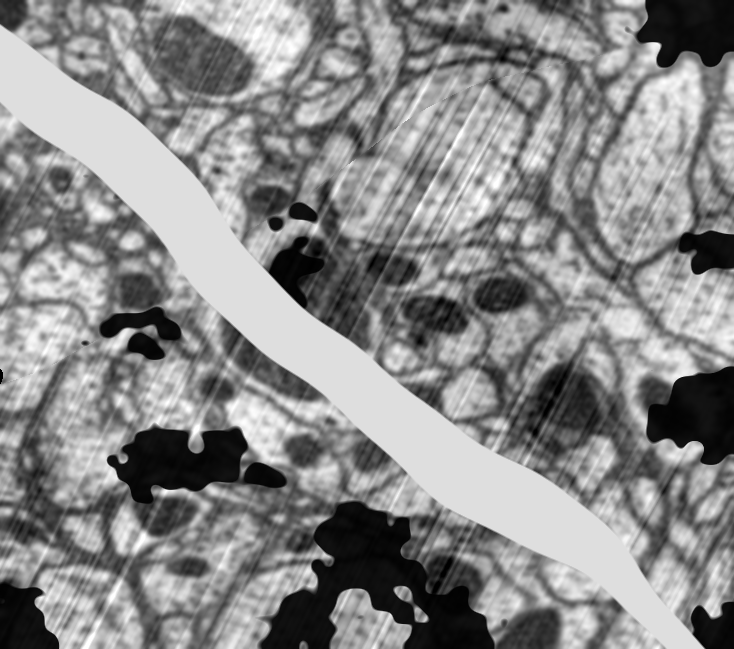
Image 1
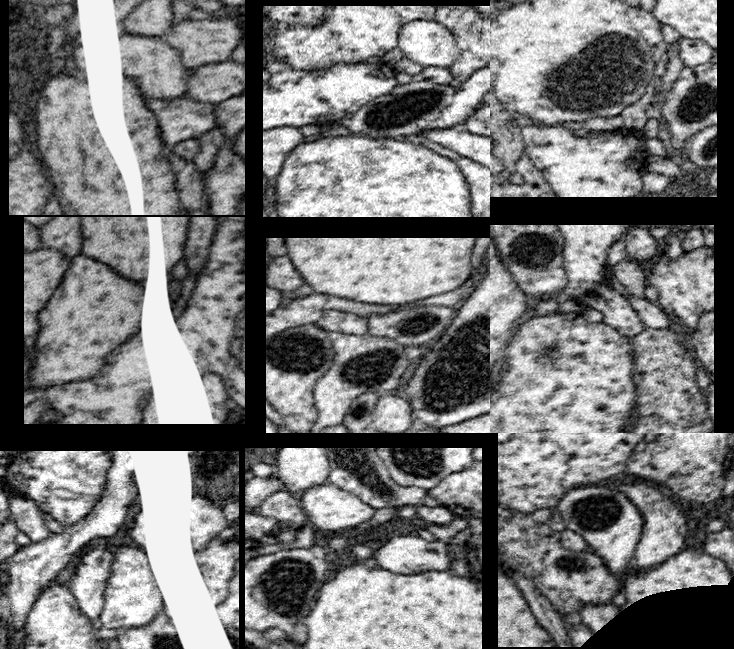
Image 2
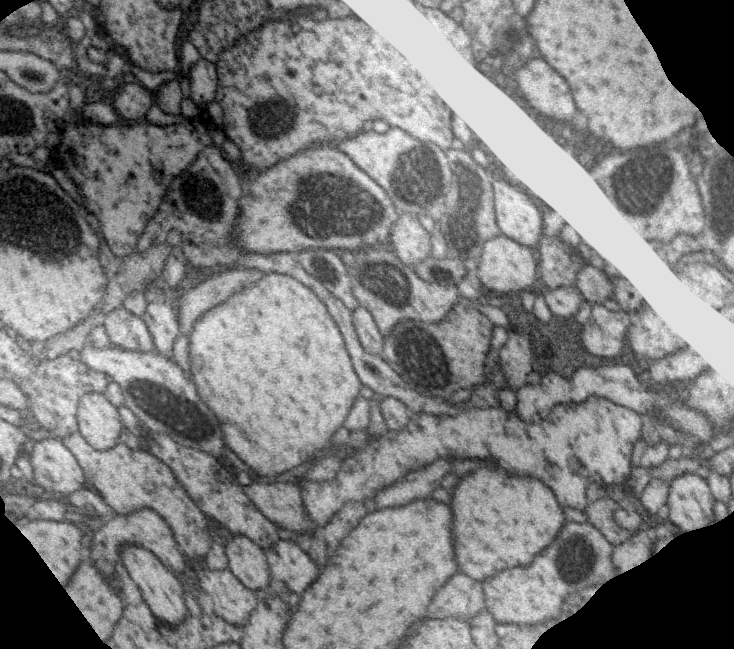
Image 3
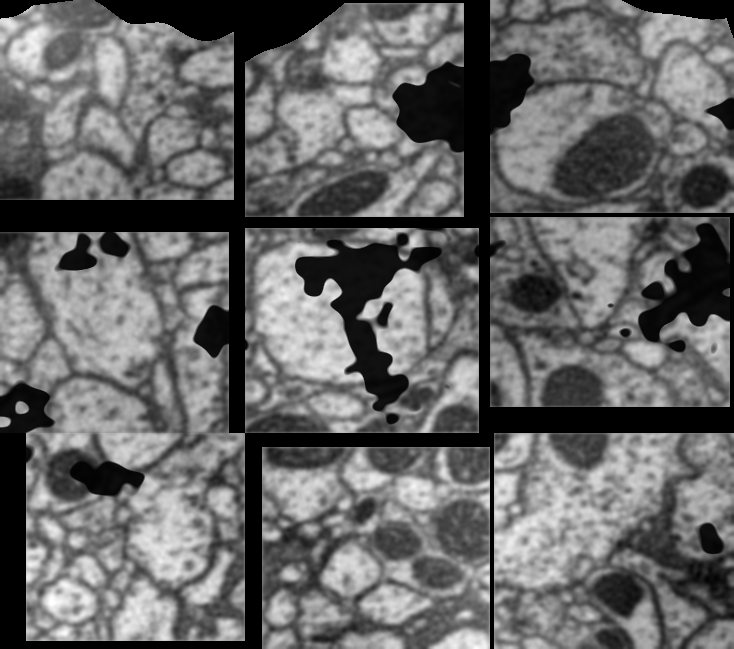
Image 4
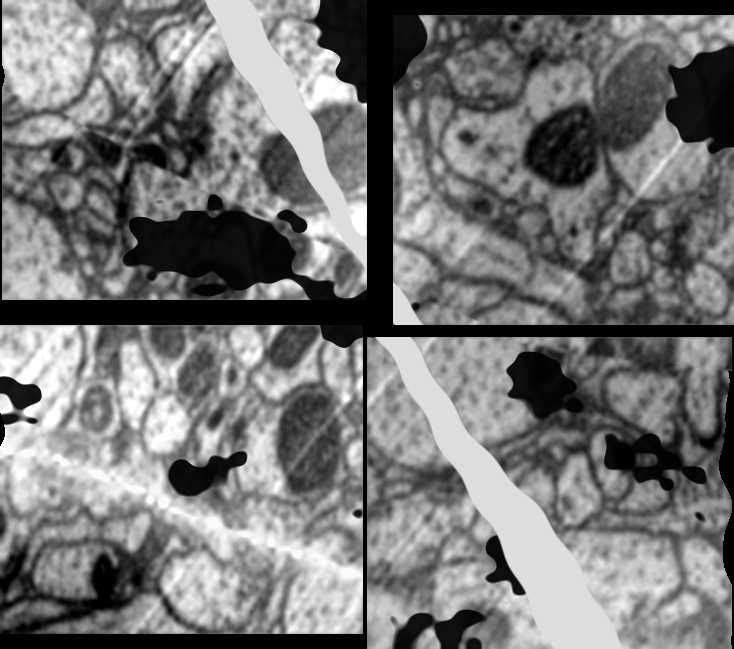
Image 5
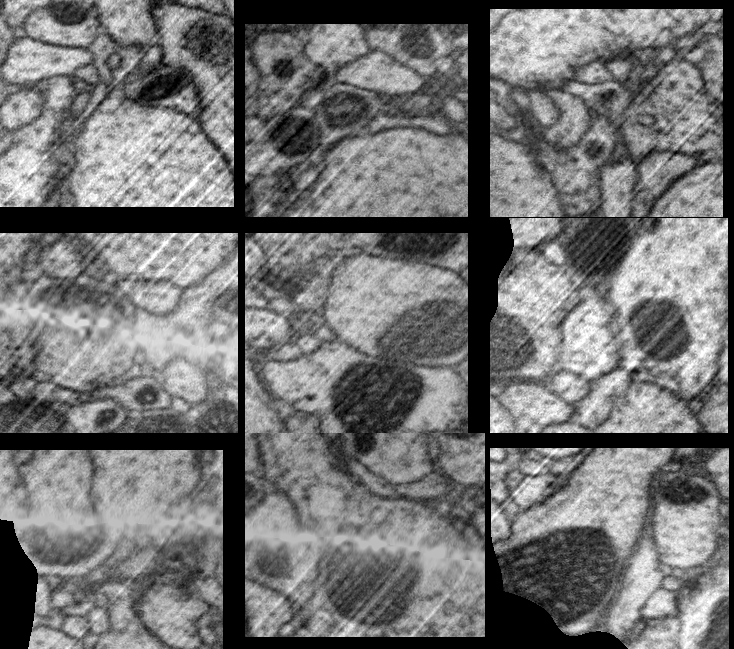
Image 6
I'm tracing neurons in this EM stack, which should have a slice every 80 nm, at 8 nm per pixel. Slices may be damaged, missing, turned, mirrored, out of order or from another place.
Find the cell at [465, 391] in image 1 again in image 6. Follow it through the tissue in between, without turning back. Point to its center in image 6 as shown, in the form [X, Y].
[337, 39]

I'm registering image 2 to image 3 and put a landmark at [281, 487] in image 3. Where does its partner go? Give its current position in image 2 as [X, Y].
[274, 161]

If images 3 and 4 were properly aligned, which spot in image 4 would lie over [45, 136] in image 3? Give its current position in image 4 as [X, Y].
[668, 207]

